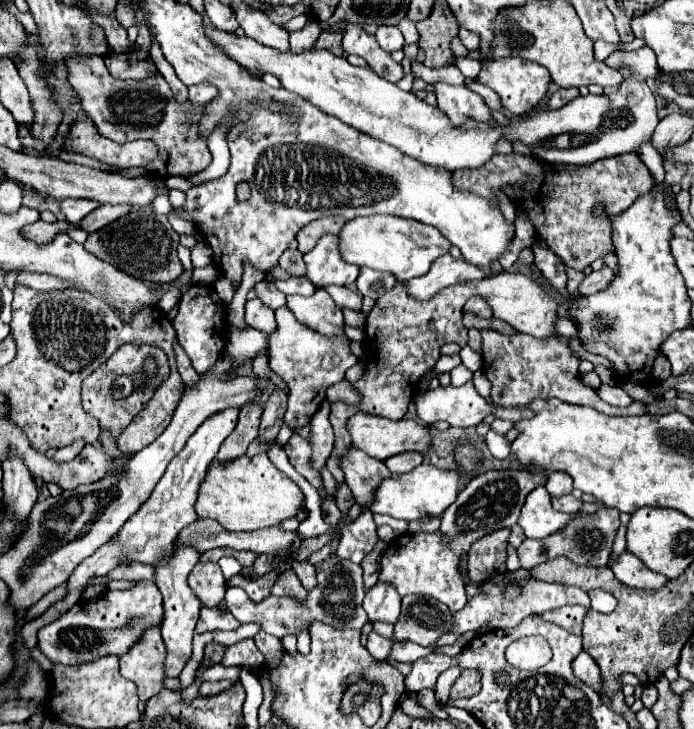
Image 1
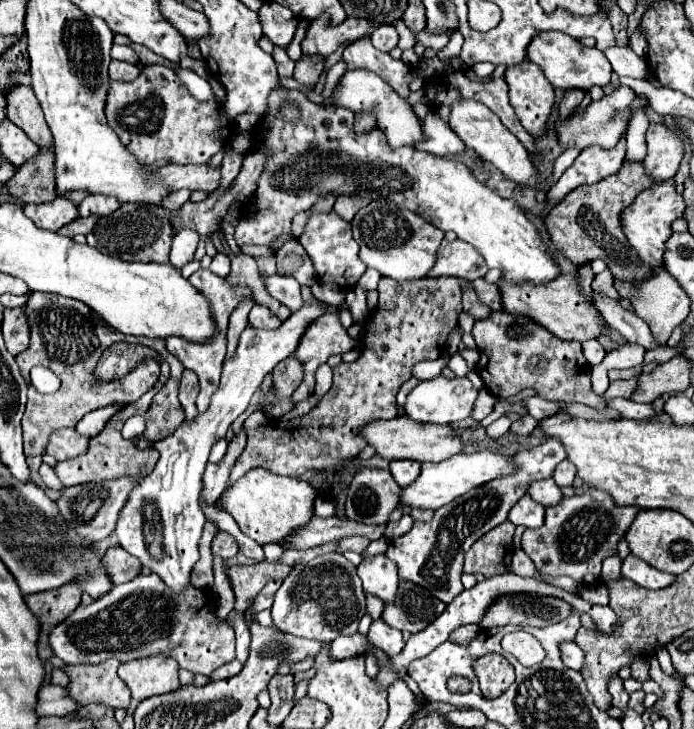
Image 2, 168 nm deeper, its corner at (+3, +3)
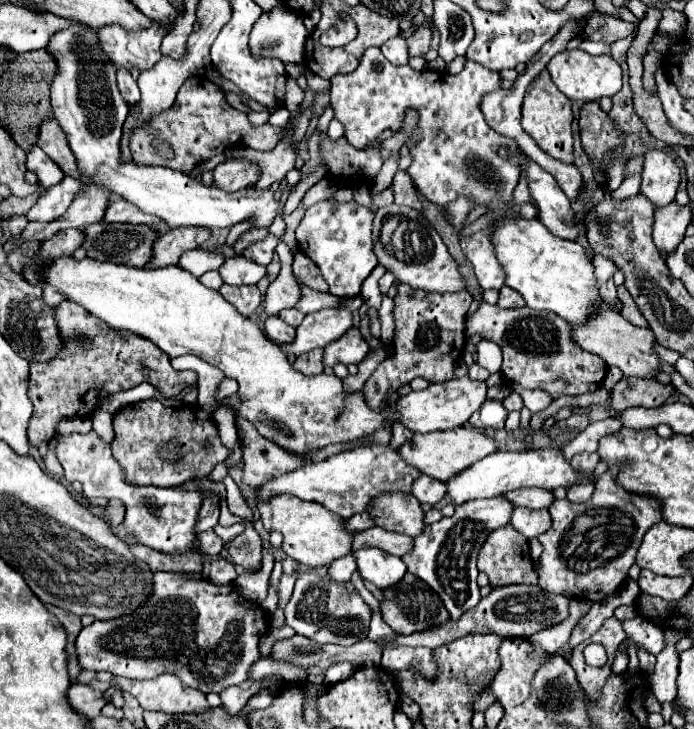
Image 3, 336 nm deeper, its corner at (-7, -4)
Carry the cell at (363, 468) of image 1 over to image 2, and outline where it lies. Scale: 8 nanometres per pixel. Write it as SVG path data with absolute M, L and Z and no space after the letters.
M363 469L361 473L357 473L353 477L353 481L349 485L349 493L347 493L347 501L345 501L345 513L349 519L359 521L359 523L387 525L389 515L399 505L399 497L401 497L401 487L397 485L397 481L391 477L389 471L385 471L385 469Z

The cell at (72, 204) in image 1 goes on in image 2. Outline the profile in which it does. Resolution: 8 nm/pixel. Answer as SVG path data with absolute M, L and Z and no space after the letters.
M87 195L79 203L79 215L81 217L89 217L89 215L105 217L105 215L117 211L119 207L121 207L121 201L117 201L115 197L107 197L107 195Z

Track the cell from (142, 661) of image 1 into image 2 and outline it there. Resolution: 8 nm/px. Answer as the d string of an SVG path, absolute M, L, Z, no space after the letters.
M165 655L119 665L119 677L127 683L131 697L137 701L143 701L153 695L171 693L181 687L179 665Z

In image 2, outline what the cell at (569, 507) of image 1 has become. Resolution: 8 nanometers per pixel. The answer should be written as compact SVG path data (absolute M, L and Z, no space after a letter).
M541 479L541 481L529 483L527 495L529 495L533 501L537 501L537 503L541 503L541 505L545 505L545 507L557 505L557 501L561 501L561 497L563 497L561 489L555 485L553 479Z

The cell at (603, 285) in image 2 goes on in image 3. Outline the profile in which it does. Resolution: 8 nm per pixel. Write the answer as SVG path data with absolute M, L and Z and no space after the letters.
M617 286L617 292L619 292L619 300L623 302L621 316L627 318L627 320L629 320L631 324L635 324L635 326L643 326L643 328L647 328L647 320L641 316L637 304L633 302L633 298L631 298L631 294L625 290L625 286Z

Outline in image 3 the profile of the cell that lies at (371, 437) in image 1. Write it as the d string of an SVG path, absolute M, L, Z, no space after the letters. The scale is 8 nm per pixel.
M459 426L459 428L453 428L453 430L431 432L431 434L415 432L413 438L409 442L405 442L397 452L407 464L421 468L423 474L437 478L441 482L447 482L451 476L465 470L473 462L485 458L487 454L493 454L495 450L497 450L495 440L489 438L487 434L483 434L483 430L477 430L473 426Z

